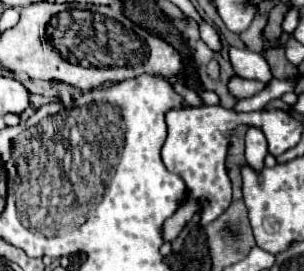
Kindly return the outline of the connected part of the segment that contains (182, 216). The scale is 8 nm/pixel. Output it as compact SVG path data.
M188 198L188 200L184 200L182 204L180 204L180 208L164 222L164 228L162 228L162 236L164 236L164 240L168 240L168 242L172 242L178 234L180 234L180 230L184 228L184 224L194 216L194 212L198 210L200 206L198 206L198 202L194 200L194 198Z

